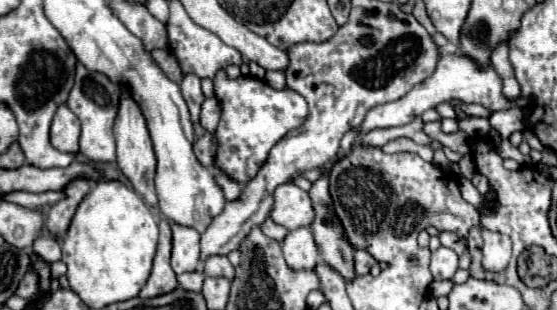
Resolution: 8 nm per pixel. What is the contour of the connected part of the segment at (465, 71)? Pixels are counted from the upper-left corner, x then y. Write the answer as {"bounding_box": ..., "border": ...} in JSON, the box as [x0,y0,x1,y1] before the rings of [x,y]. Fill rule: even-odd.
{"bounding_box":[341,56,513,152],"border":[[[445,56],[439,60],[433,76],[429,76],[425,82],[413,86],[405,96],[401,96],[395,102],[387,102],[381,104],[377,108],[373,108],[373,112],[369,112],[369,116],[365,116],[365,124],[361,124],[361,128],[349,130],[343,138],[341,138],[341,150],[347,152],[353,144],[355,136],[363,136],[369,130],[375,128],[389,128],[389,126],[403,126],[409,124],[413,118],[421,116],[425,110],[433,108],[439,102],[449,102],[449,100],[461,100],[465,104],[483,104],[491,110],[507,110],[513,106],[513,102],[505,100],[505,96],[501,94],[501,78],[497,76],[497,72],[493,68],[485,68],[481,70],[473,60],[469,60],[467,56]]]}

